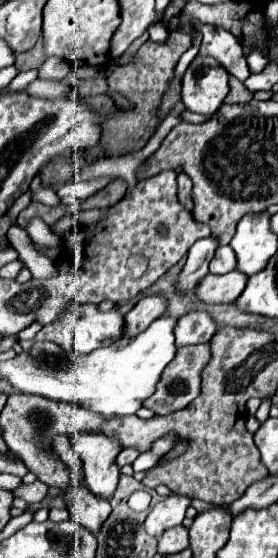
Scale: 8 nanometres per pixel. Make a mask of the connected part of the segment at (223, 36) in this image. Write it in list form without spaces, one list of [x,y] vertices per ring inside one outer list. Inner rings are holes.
[[[201,25],[199,31],[203,33],[199,55],[215,57],[227,69],[229,75],[237,77],[239,81],[245,81],[249,77],[249,67],[239,39],[223,27]]]

